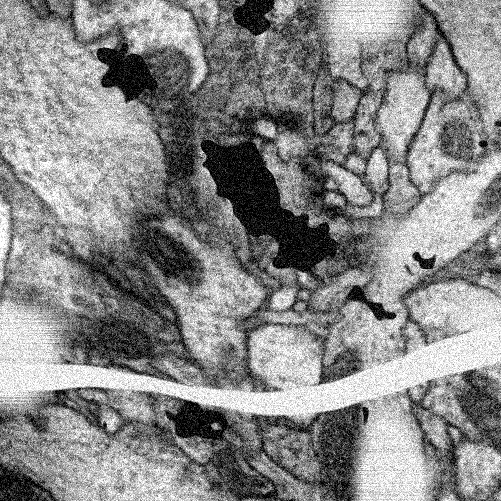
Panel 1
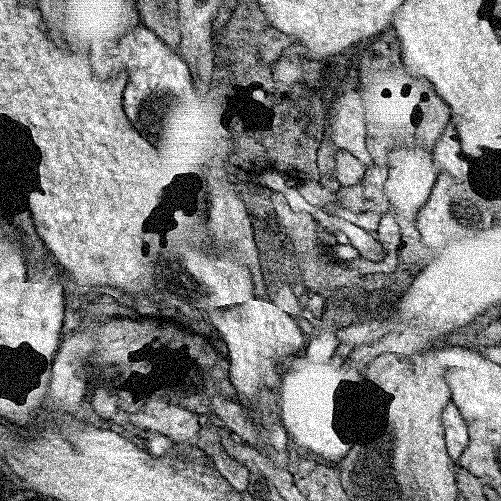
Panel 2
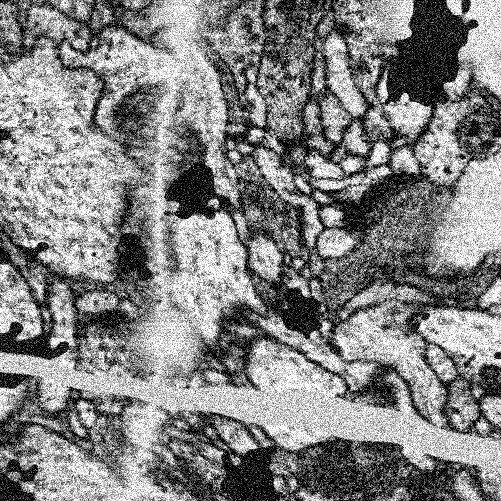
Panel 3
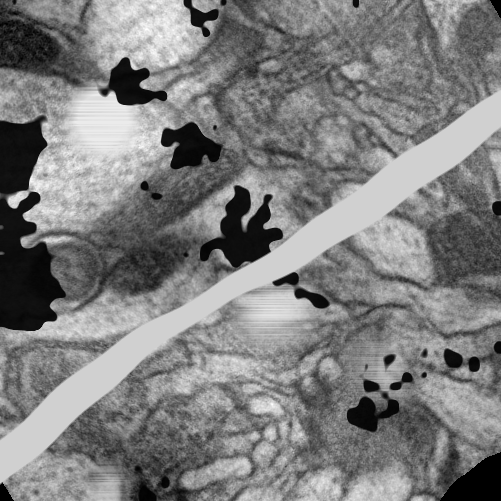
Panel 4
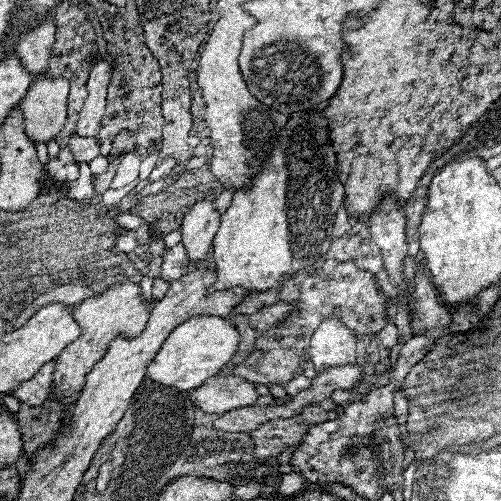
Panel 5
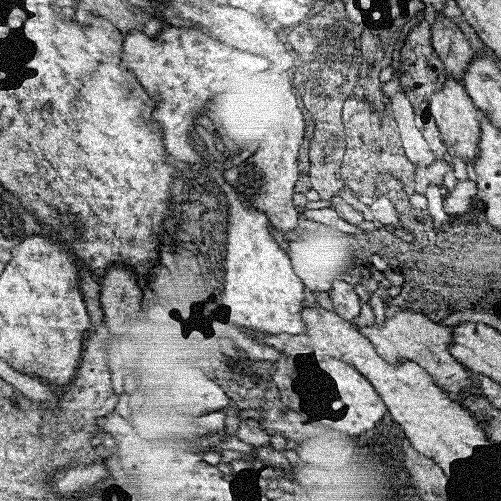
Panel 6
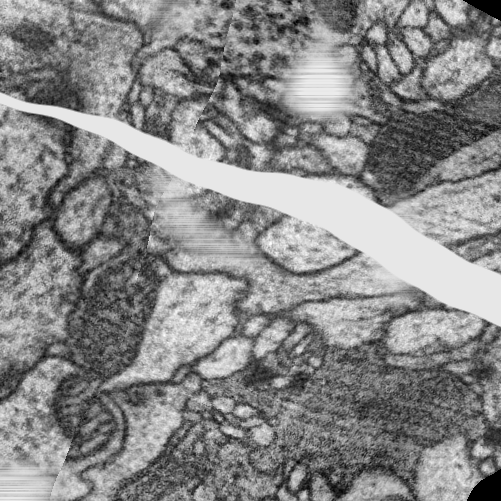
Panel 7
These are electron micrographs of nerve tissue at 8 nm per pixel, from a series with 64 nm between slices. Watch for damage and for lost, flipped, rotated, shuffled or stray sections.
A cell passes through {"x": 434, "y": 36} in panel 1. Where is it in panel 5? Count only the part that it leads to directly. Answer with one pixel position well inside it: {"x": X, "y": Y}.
{"x": 34, "y": 47}

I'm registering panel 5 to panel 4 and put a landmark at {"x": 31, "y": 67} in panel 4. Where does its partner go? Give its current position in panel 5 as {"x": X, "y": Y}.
{"x": 486, "y": 115}

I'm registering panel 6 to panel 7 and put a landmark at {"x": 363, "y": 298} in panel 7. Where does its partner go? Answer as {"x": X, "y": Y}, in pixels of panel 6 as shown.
{"x": 406, "y": 356}

